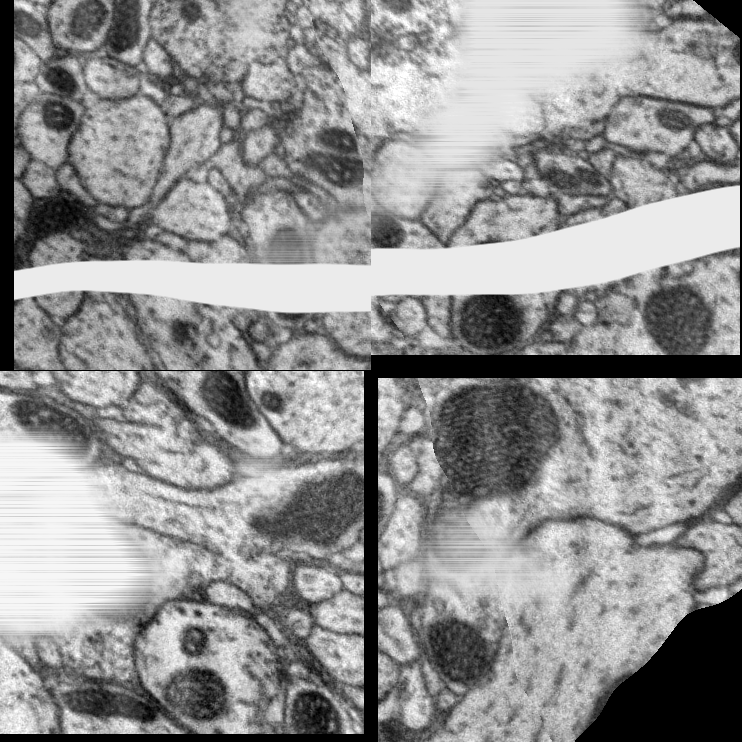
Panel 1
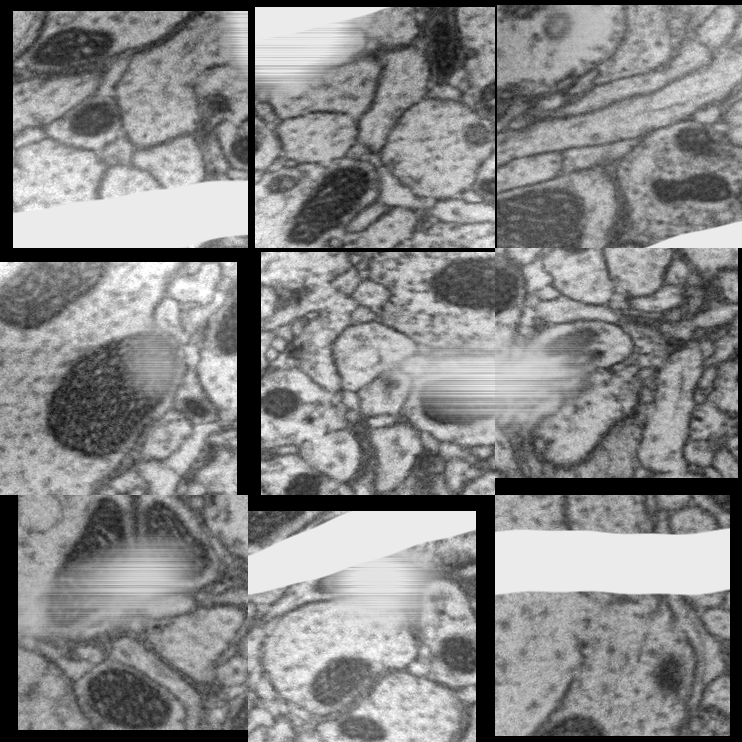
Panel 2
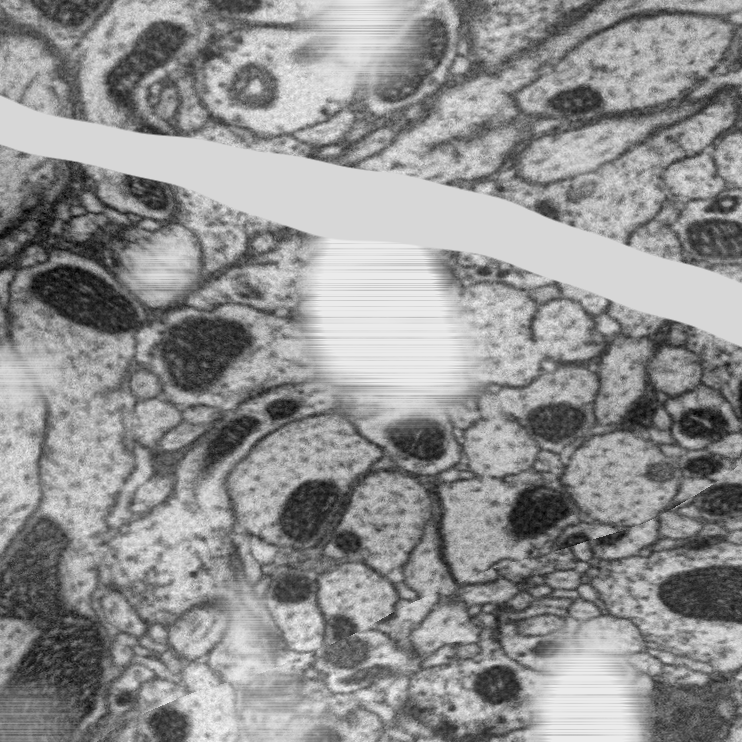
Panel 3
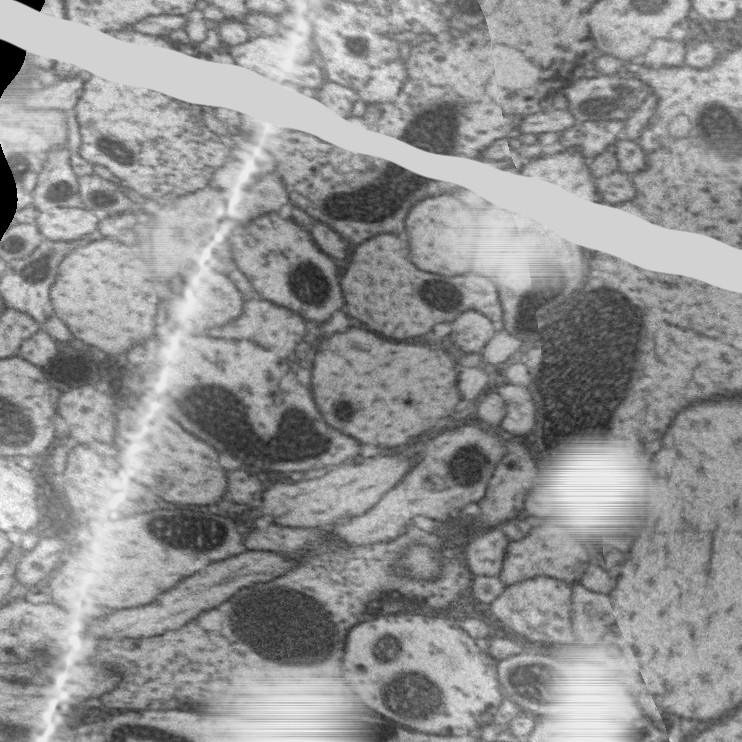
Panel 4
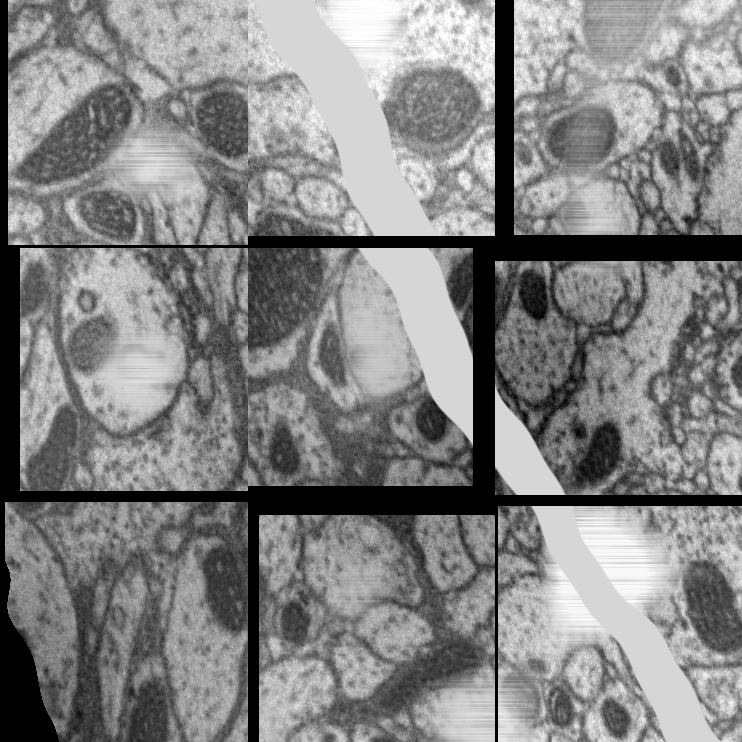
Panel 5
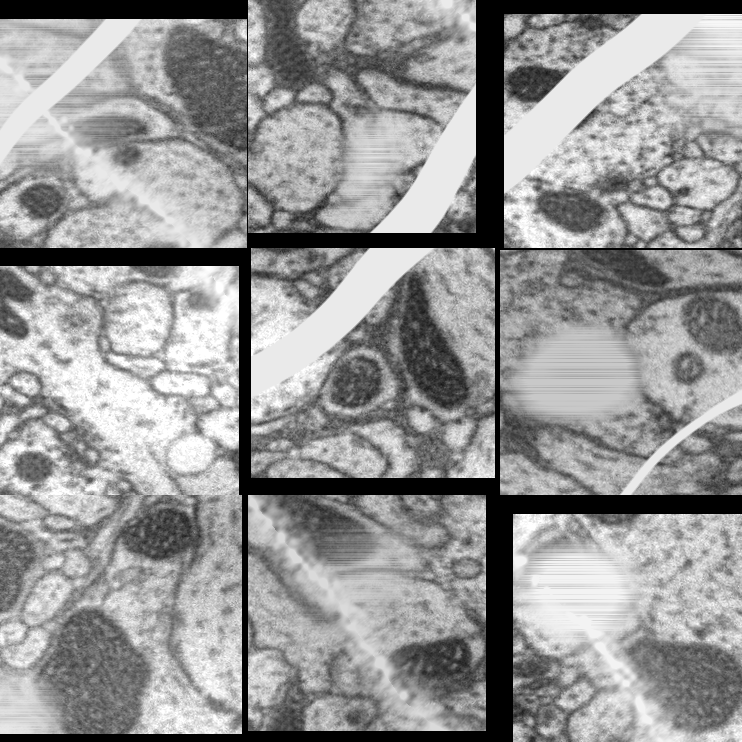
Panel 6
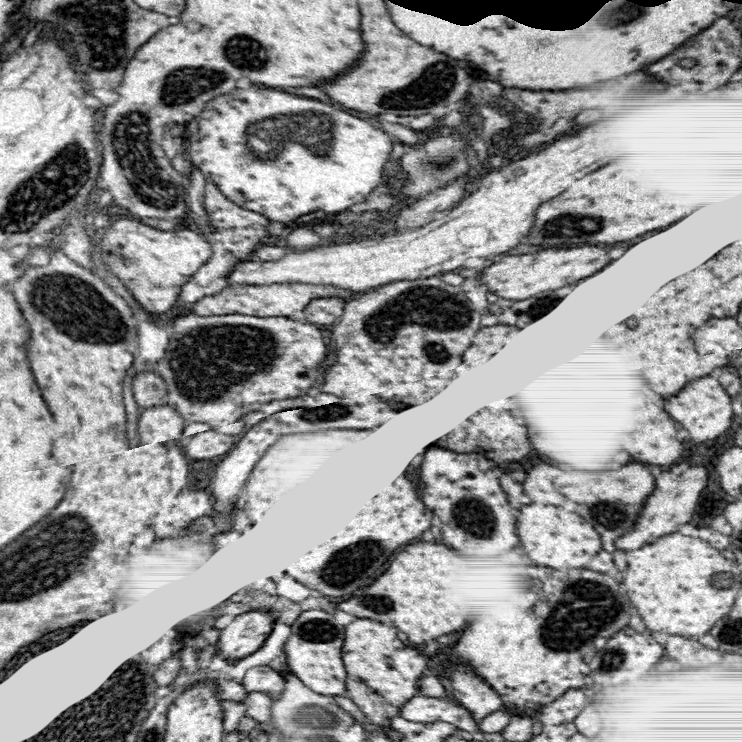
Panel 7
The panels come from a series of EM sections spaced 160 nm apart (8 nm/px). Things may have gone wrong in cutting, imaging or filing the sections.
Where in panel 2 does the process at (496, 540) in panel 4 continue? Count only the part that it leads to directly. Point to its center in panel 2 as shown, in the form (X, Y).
(523, 172)

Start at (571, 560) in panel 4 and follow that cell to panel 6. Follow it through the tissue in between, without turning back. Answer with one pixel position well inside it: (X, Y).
(64, 497)

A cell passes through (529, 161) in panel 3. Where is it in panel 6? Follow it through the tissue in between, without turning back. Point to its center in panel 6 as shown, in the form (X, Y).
(513, 475)

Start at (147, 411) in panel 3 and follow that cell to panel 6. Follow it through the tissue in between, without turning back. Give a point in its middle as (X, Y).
(50, 593)

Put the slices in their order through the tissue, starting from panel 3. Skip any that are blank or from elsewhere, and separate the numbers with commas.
3, 7, 2, 5, 6, 1, 4

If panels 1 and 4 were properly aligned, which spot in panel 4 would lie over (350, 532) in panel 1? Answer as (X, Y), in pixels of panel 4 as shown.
(487, 485)

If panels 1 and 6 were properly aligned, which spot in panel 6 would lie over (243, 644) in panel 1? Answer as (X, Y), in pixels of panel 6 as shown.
(257, 403)

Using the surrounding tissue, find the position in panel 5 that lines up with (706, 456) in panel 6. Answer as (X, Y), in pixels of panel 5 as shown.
(215, 329)

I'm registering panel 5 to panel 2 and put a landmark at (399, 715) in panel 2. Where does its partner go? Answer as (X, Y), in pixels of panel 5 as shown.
(532, 343)

